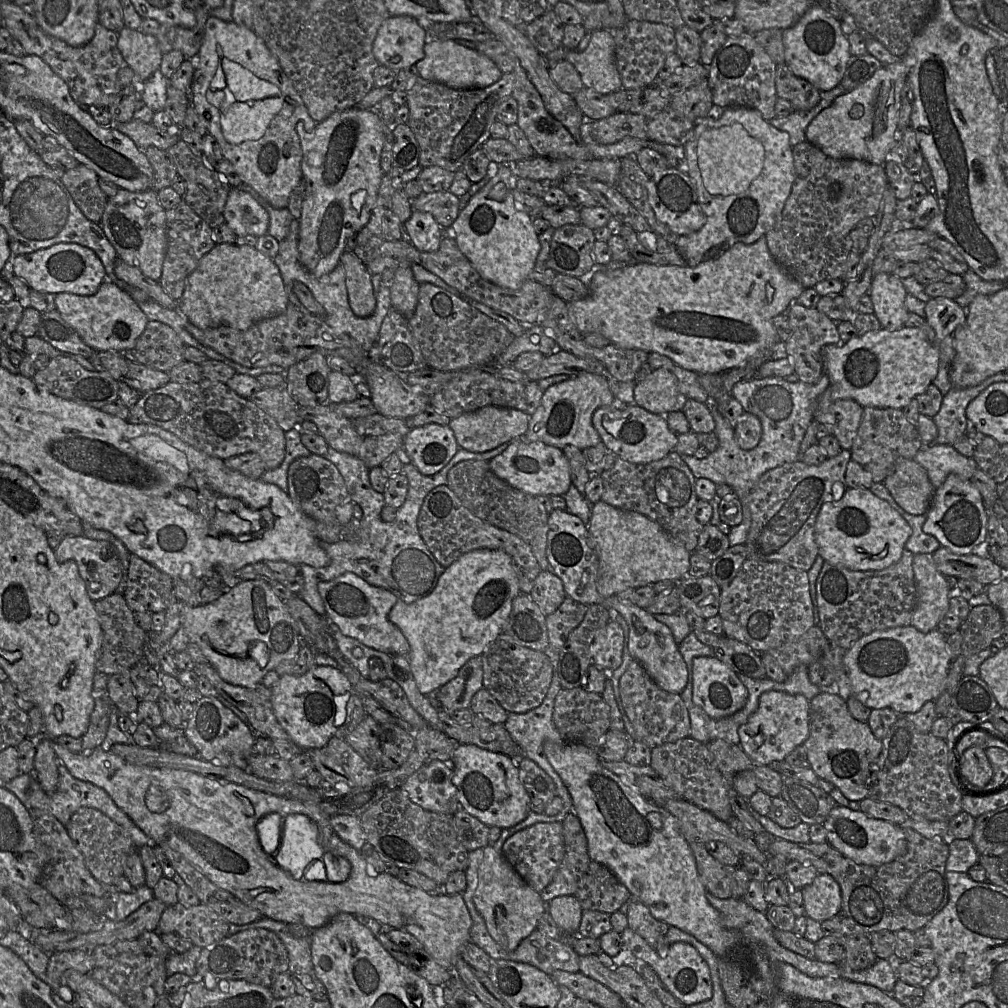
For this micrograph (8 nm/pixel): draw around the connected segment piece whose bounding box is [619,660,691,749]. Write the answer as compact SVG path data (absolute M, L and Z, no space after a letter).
M633 660L621 676L619 692L623 708L636 731L636 740L652 749L689 737L691 721L680 694L661 689L638 661Z

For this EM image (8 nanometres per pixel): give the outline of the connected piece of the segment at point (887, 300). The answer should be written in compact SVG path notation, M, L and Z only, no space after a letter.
M879 273L872 277L868 295L882 328L894 331L905 326L910 314L905 305L907 294L902 280L893 274Z

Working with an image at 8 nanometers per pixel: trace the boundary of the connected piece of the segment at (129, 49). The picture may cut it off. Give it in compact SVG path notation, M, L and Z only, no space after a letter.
M124 27L119 33L118 48L126 64L132 68L139 81L149 79L160 68L163 53L155 36L143 33L140 29Z

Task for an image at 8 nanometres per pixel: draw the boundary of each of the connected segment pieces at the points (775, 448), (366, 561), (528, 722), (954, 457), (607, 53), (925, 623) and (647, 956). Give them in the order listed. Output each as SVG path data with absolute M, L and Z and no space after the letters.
M824 373L818 382L814 384L801 381L789 382L781 377L754 377L749 380L737 382L731 394L737 399L744 411L757 416L762 425L762 436L758 445L751 450L743 450L735 439L734 428L720 414L717 403L708 396L707 406L715 421L715 433L719 445L714 452L706 458L699 459L695 455L681 456L693 475L698 478L706 478L715 484L725 483L731 486L735 495L742 504L742 522L731 528L728 534L730 545L745 544L752 518L748 505L748 496L751 489L768 470L795 462L800 459L800 445L807 428L814 421L818 398L829 387L829 377Z
M503 443L486 452L470 452L460 448L450 462L432 476L423 475L412 463L404 464L402 473L408 478L408 492L405 502L397 509L396 519L392 522L385 522L381 518L381 511L386 505L384 495L375 491L371 486L370 469L363 460L359 456L339 452L329 446L323 457L337 467L344 479L350 499L358 504L363 511L362 518L359 520L358 540L341 539L336 543L319 541L320 546L330 558L330 563L319 568L308 564L298 565L305 580L305 584L298 595L318 615L326 617L324 602L318 591L318 583L333 580L345 572L352 572L370 585L390 591L399 600L406 603L415 602L431 594L437 586L440 576L445 571L445 567L436 560L418 530L418 515L425 497L434 488L447 484L449 471L458 463L467 460L490 461L501 454L508 444Z
M550 653L550 659L554 669L553 677L548 692L541 705L525 713L510 712L508 714L508 718L506 722L503 725L505 729L509 732L512 739L521 747L523 755L528 759L534 761L540 768L542 768L552 778L556 786L557 795L563 801L563 808L558 814L552 816L547 816L545 814L538 814L535 813L534 811L530 811L527 817L517 825L510 828L503 828L499 839L495 843L491 844L491 846L500 853L502 853L502 847L504 842L516 832L521 831L536 823L553 823L553 822L562 823L567 813L574 812L571 795L567 787L565 786L564 782L562 781L561 777L559 776L559 774L554 770L553 766L548 761L543 750L543 744L546 741L551 741L556 744L563 744L566 742L559 733L559 731L557 730L553 722L553 710L554 710L555 699L557 694L562 689L557 674L557 656L558 653Z
M953 445L923 446L914 460L926 470L934 489L939 488L950 474L970 480L978 468L973 458L960 454Z
M604 28L593 31L585 50L568 51L565 58L574 65L585 87L601 94L611 94L623 88L615 63L613 31Z
M915 554L913 571L917 602L912 624L923 633L937 629L949 608L951 586L945 575L938 571L932 554Z
M627 927L622 933L623 949L627 949L640 963L650 965L669 992L685 1006L709 1000L713 995L713 984L708 963L697 949L686 942L671 944L665 956L661 956L644 938Z

